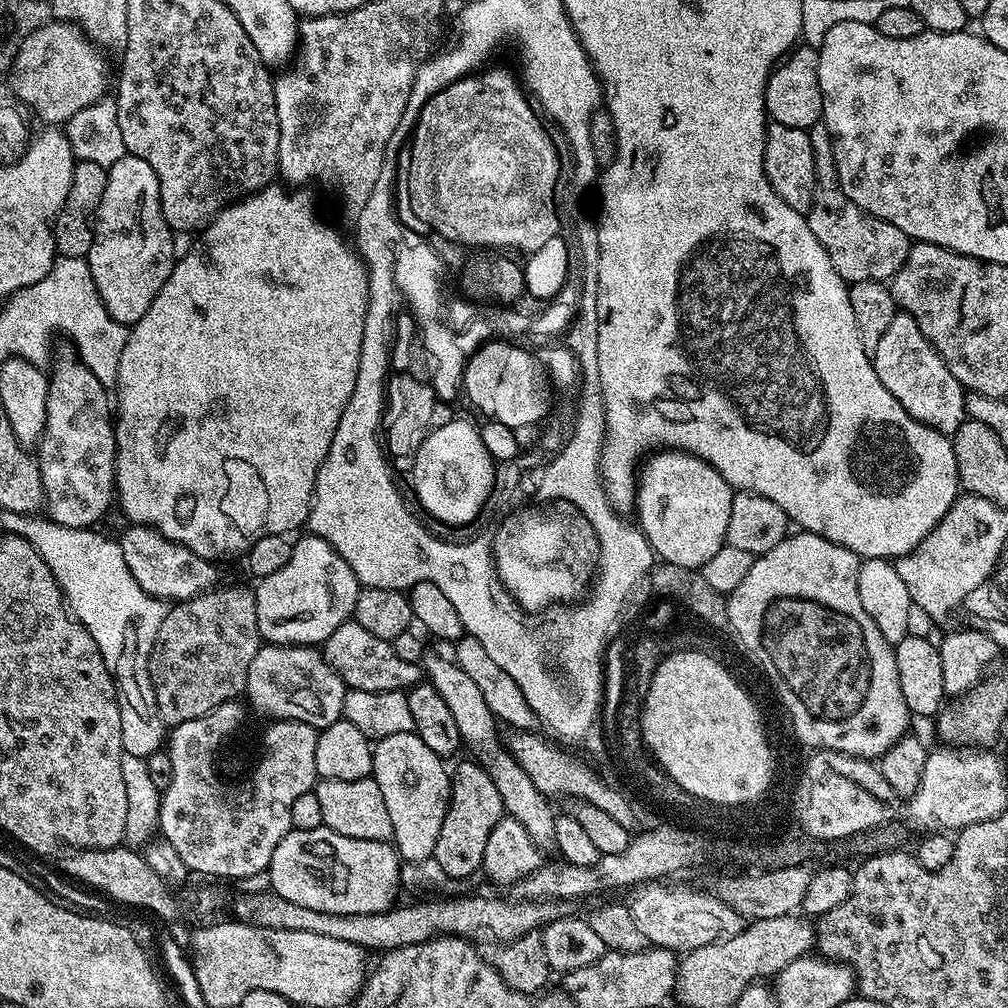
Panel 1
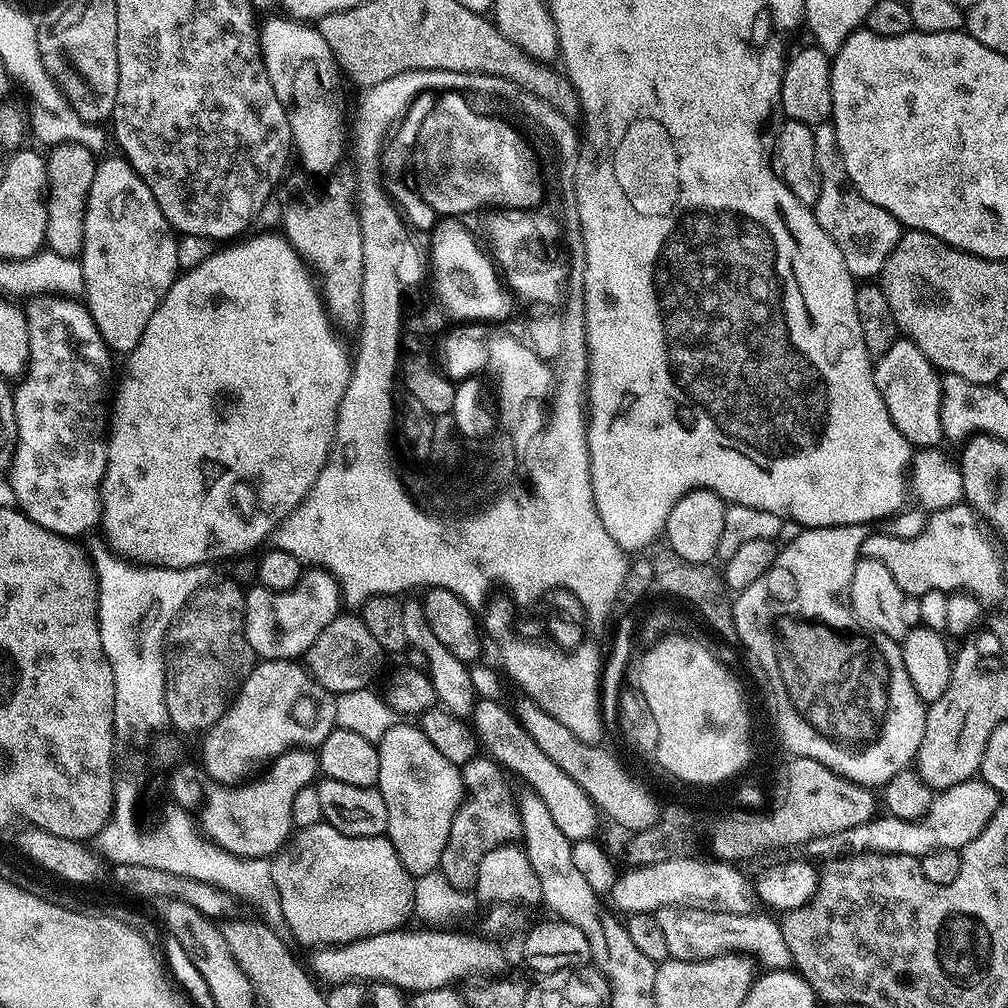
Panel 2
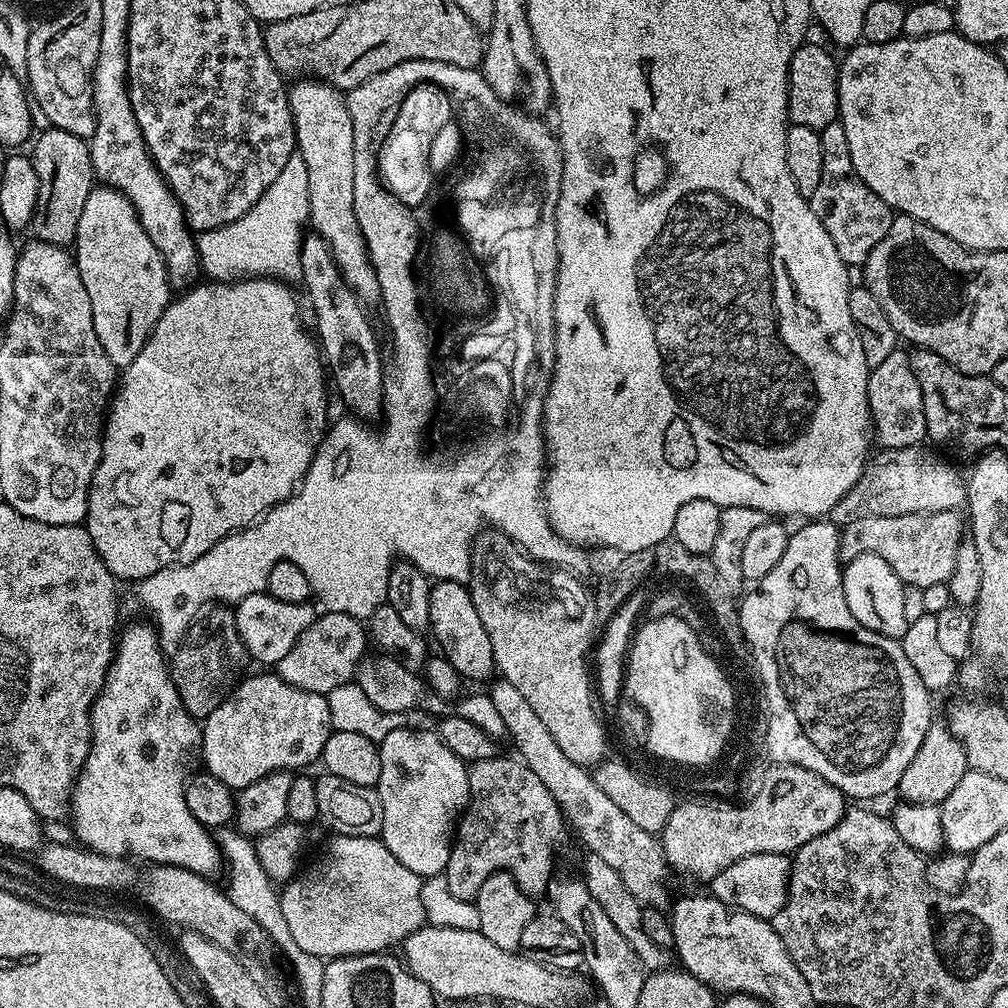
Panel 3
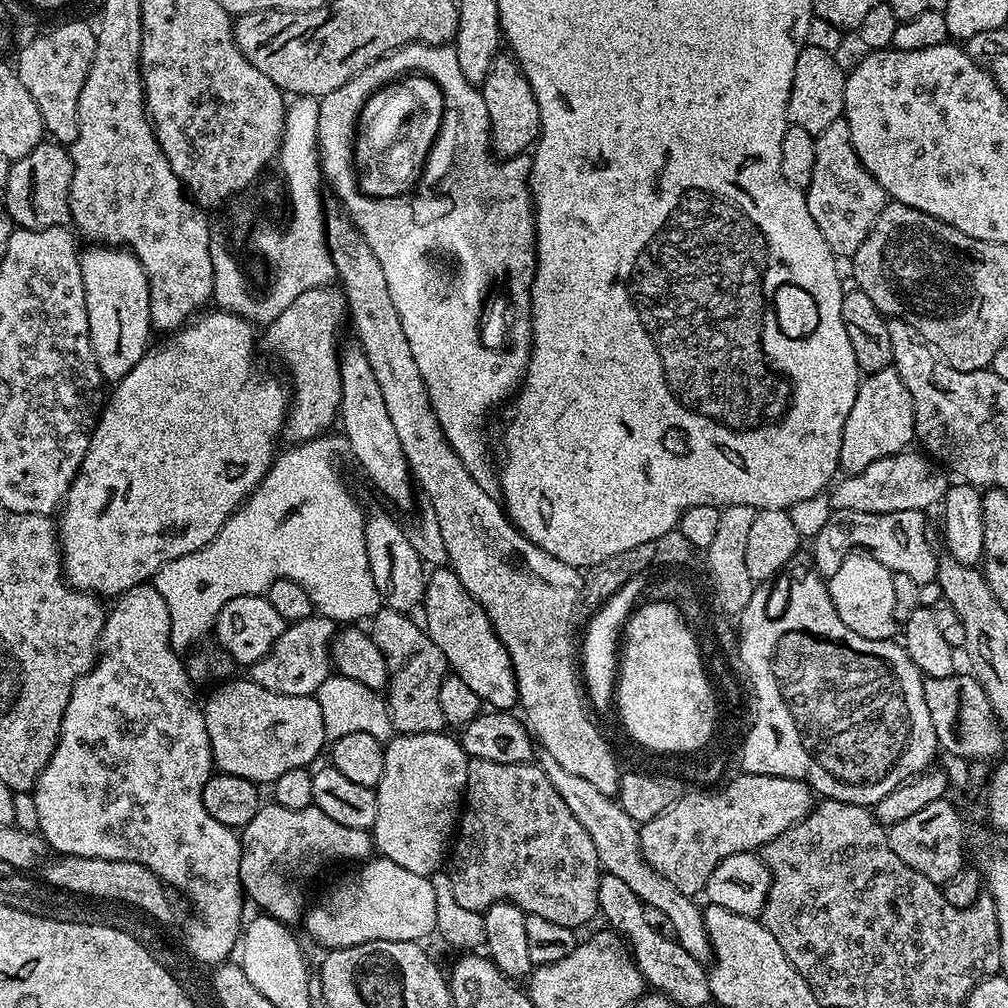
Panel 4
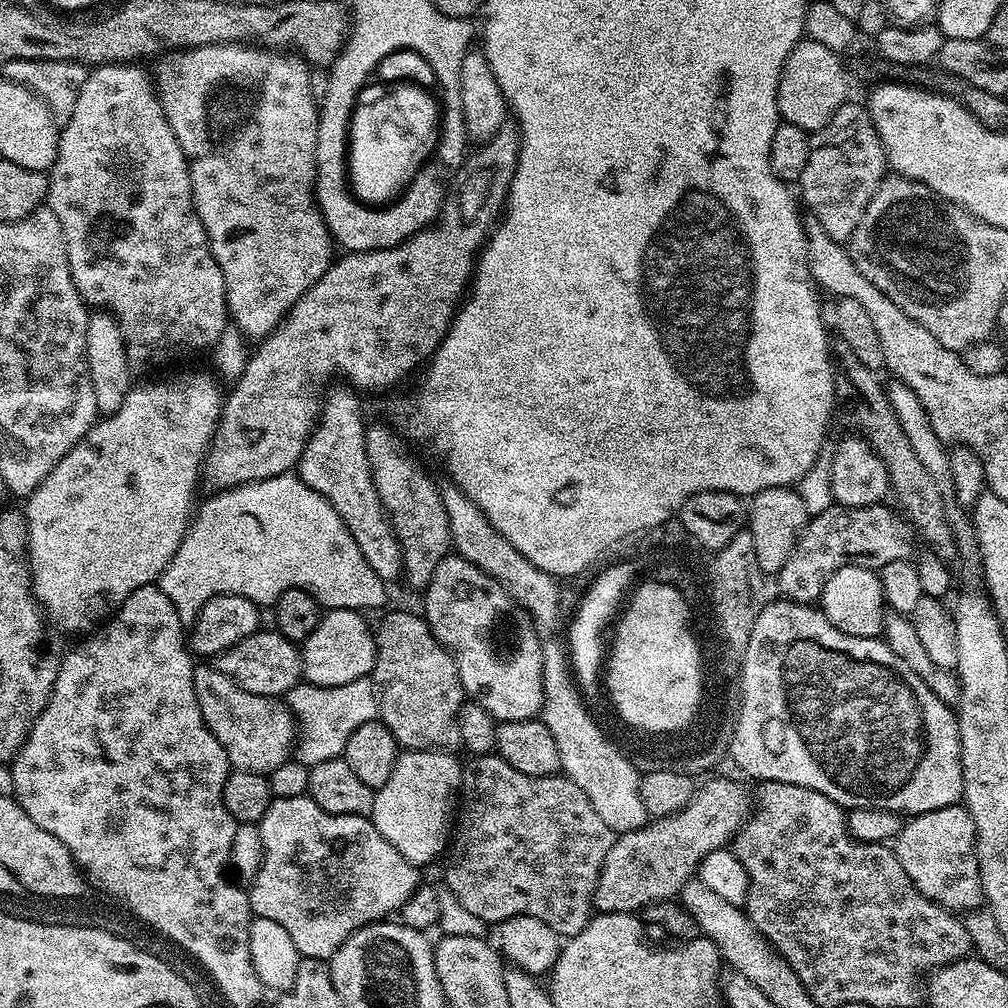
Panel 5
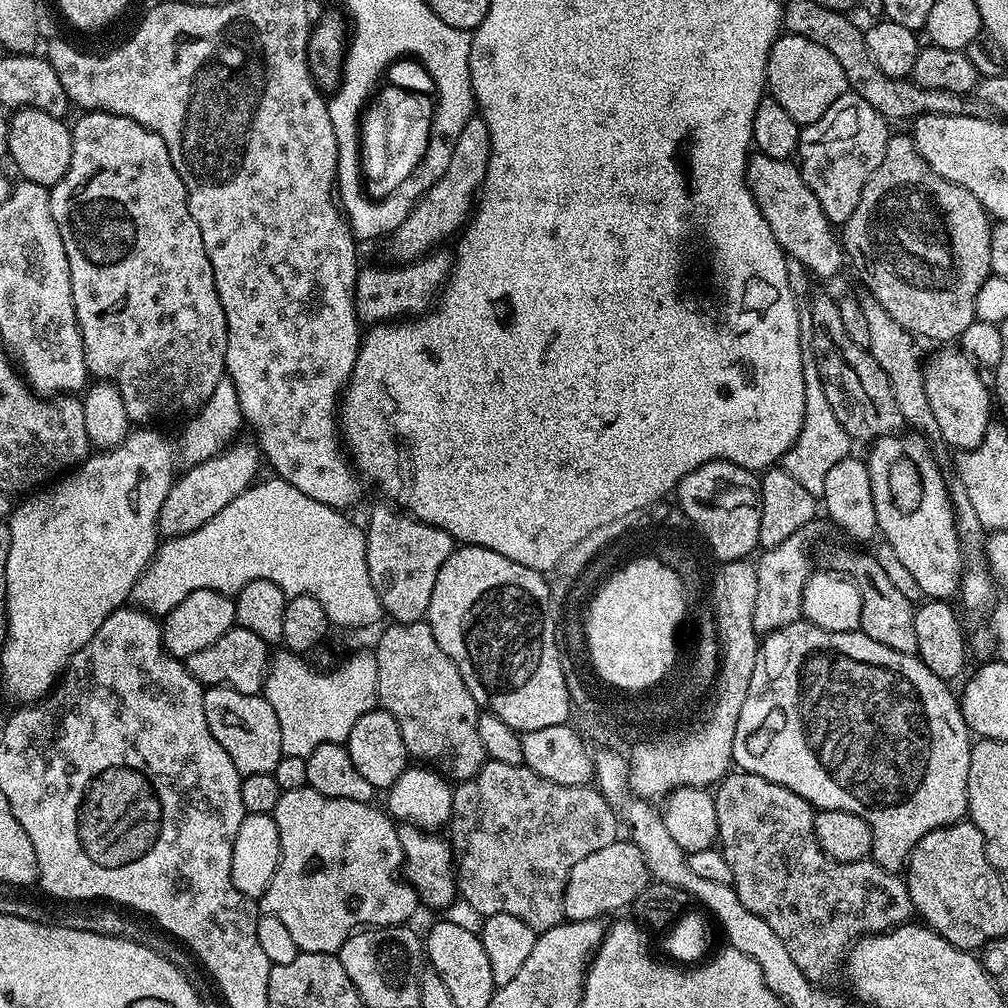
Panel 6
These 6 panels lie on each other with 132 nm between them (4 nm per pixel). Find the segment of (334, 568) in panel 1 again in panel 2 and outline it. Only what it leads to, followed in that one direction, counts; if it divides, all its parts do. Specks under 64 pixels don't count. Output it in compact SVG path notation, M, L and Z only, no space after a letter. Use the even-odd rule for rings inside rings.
M315 566L309 567L307 570L301 571L300 580L288 592L275 592L269 588L261 588L259 586L249 587L244 593L244 621L246 622L246 638L250 642L250 646L256 652L257 657L260 660L296 660L303 657L307 653L308 647L314 642L314 638L318 638L318 634L322 634L322 630L326 630L326 626L330 626L330 622L334 622L334 618L341 615L342 608L342 593L340 591L339 582L332 577L328 572L325 572L323 568L317 568Z

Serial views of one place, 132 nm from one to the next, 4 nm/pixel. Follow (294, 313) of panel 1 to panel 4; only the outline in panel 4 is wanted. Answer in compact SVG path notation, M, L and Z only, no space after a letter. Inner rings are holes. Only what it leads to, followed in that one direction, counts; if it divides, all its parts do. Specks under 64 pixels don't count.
M211 310L212 312L205 311L203 314L197 315L195 319L184 325L183 328L171 333L160 345L149 347L145 352L143 358L137 362L134 366L134 370L130 370L130 374L123 376L115 385L116 388L107 397L106 403L103 405L100 418L96 421L96 428L92 431L92 437L90 438L90 446L86 450L86 458L82 462L82 466L76 472L74 482L70 486L68 496L64 499L64 503L58 512L58 539L60 541L60 555L62 557L62 563L64 565L64 579L67 583L71 584L73 588L79 588L82 592L91 592L101 598L119 598L123 592L130 591L131 588L137 588L139 584L147 584L155 577L156 572L162 566L166 566L170 562L174 562L174 558L182 558L186 554L191 552L197 552L202 546L206 546L215 536L218 534L218 530L222 530L222 526L227 520L236 512L237 508L247 500L248 496L255 490L262 482L262 478L266 478L266 474L271 471L273 461L278 455L278 449L276 449L276 439L281 439L284 431L284 417L288 415L288 409L290 407L290 392L287 387L284 388L275 380L272 376L263 376L262 373L256 372L256 368L252 365L252 355L256 352L256 340L258 344L258 336L255 336L253 325L248 323L242 317L235 316L232 313Z

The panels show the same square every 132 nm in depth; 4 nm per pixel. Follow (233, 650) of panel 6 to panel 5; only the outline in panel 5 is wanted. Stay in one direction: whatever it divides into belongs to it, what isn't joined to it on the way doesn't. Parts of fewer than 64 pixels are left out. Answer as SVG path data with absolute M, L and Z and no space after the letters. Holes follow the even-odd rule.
M257 630L250 638L230 646L230 650L222 650L214 657L214 667L250 694L284 698L294 685L301 683L301 649L297 641L288 640L281 632L264 631Z

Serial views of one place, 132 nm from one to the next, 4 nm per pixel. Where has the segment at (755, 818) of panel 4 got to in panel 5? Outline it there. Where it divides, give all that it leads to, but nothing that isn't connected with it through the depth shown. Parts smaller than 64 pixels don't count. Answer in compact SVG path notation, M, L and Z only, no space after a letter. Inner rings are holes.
M722 775L719 783L709 784L704 791L695 793L685 808L674 816L662 816L644 824L633 832L619 833L613 839L610 850L602 862L592 903L597 913L631 912L639 913L647 904L659 900L679 897L688 880L697 875L702 858L719 848L727 848L736 839L736 834L750 815L750 796L744 793L740 784L735 784L727 775Z

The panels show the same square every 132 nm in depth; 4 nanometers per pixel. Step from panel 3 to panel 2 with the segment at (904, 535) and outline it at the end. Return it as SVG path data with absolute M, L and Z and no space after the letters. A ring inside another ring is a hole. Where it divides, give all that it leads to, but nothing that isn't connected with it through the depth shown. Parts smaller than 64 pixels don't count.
M961 502L933 511L928 518L917 536L887 536L884 532L869 531L860 547L861 557L882 562L894 574L894 582L898 582L905 596L920 597L930 591L956 594L967 590L977 600L987 602L991 596L998 595L1000 556L971 507Z

